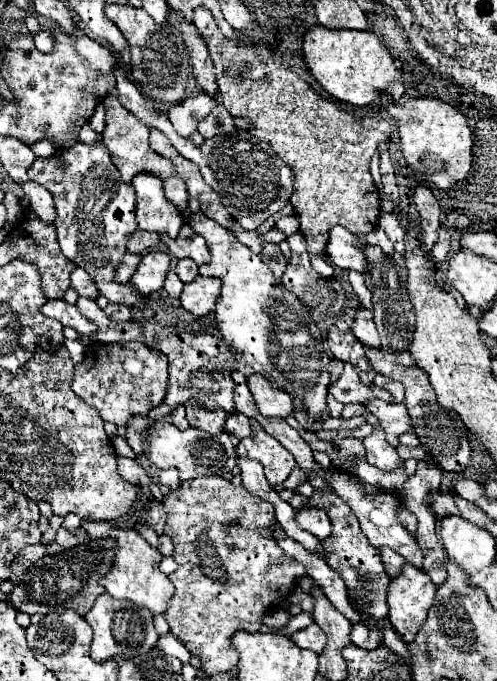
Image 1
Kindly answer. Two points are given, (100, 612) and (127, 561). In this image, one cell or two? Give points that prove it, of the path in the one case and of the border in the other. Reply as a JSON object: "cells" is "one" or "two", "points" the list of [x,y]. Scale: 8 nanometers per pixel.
{"cells":"two","points":[[105,592],[109,593],[113,599],[119,601],[127,600],[138,608],[147,608],[154,616]]}

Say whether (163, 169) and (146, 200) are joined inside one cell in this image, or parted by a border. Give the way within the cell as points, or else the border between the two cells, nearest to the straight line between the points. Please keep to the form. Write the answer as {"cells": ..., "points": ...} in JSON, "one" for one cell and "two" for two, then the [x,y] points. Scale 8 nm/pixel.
{"cells":"two","points":[[131,184],[131,181],[141,173],[155,175],[155,177],[158,177],[163,182],[163,189],[167,199],[172,201],[181,213]]}

